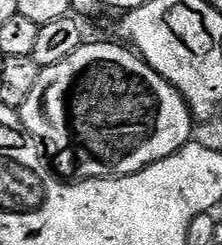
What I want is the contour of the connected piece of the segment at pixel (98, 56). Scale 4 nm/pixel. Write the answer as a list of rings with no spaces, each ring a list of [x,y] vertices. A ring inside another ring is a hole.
[[[85,41],[78,52],[66,56],[66,60],[41,69],[38,85],[18,111],[22,124],[40,143],[53,171],[65,180],[136,174],[158,160],[177,154],[193,137],[194,119],[183,96],[162,75],[154,72],[135,49],[124,46]]]

